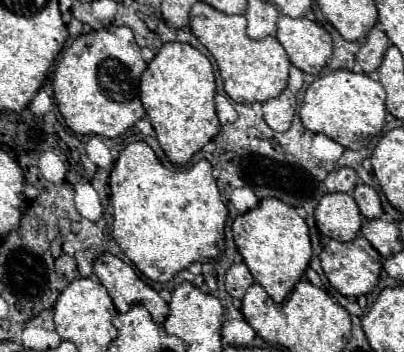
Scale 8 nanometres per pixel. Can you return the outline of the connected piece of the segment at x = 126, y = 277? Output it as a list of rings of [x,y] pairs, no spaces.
[[[104,252],[94,262],[93,273],[106,286],[118,312],[128,312],[134,304],[142,304],[152,314],[154,322],[162,324],[166,320],[168,304],[134,272],[130,264]]]

